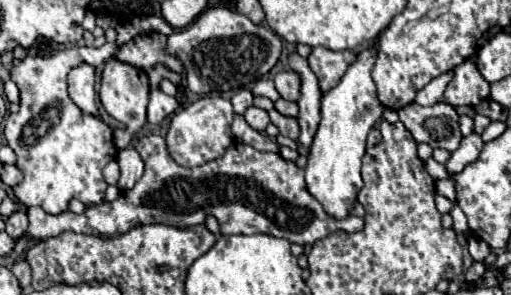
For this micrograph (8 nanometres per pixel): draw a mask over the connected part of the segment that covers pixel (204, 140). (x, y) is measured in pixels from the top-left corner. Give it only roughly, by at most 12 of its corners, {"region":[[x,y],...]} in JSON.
{"region":[[209,94],[173,114],[169,156],[187,168],[225,154],[233,106]]}

